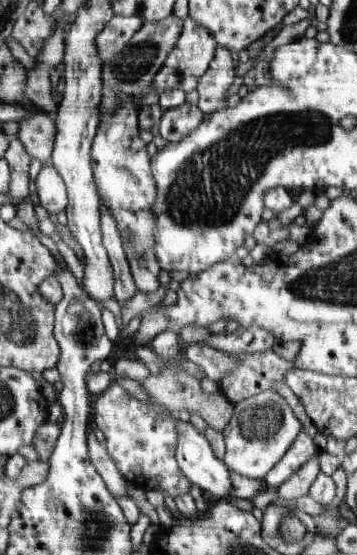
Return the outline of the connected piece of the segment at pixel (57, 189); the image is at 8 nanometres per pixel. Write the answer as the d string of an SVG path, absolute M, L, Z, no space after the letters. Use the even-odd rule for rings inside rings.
M43 165L35 179L36 190L42 207L50 216L65 210L68 204L67 190L61 174L53 167Z

